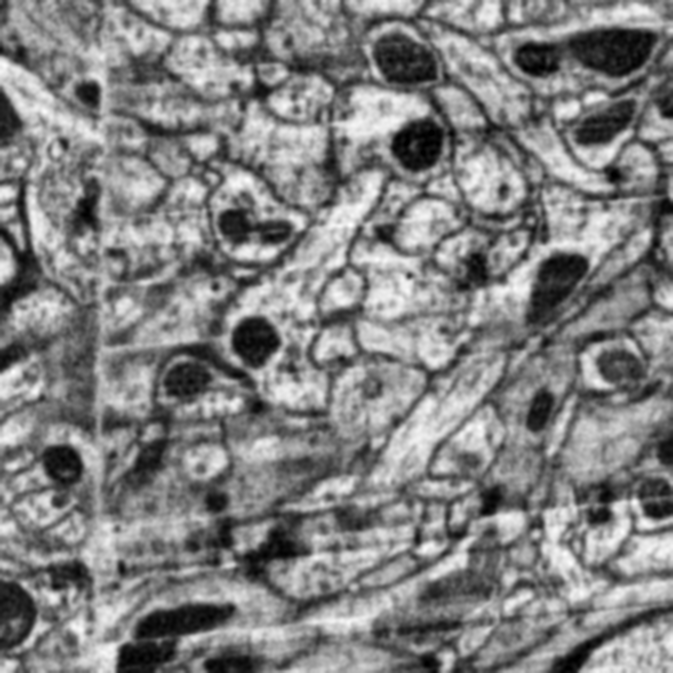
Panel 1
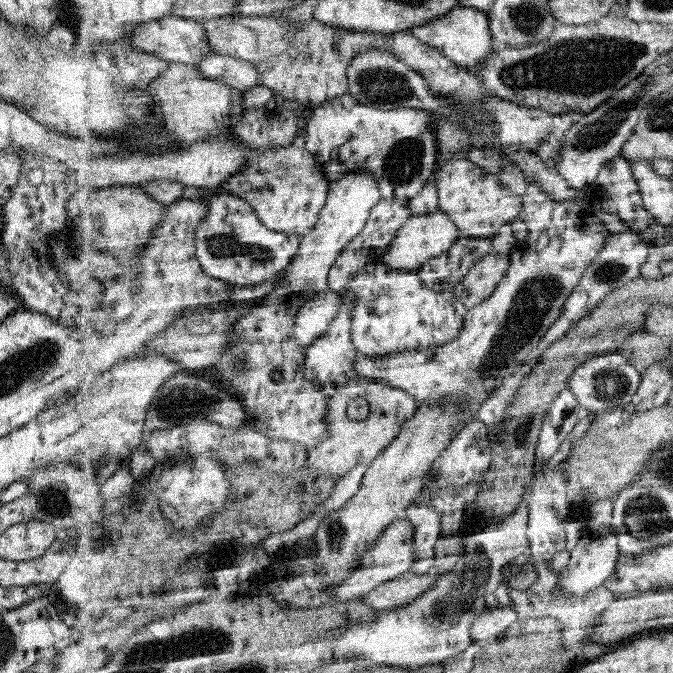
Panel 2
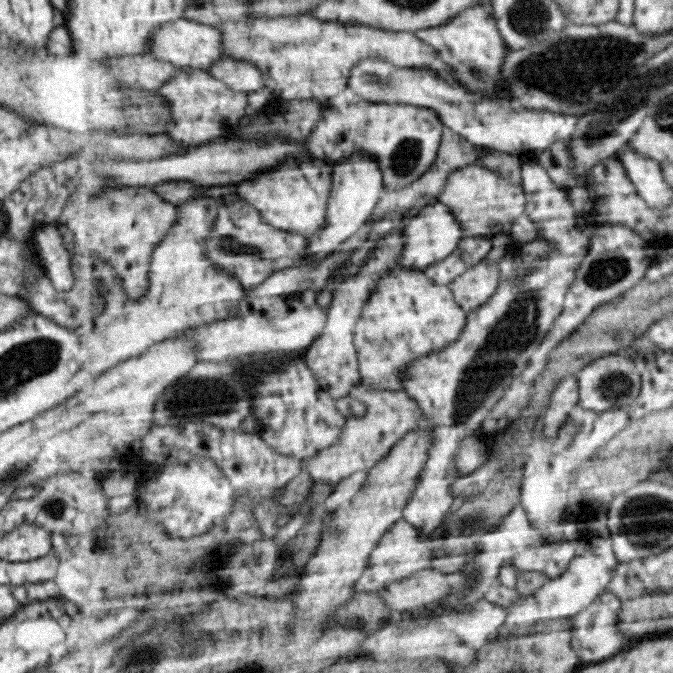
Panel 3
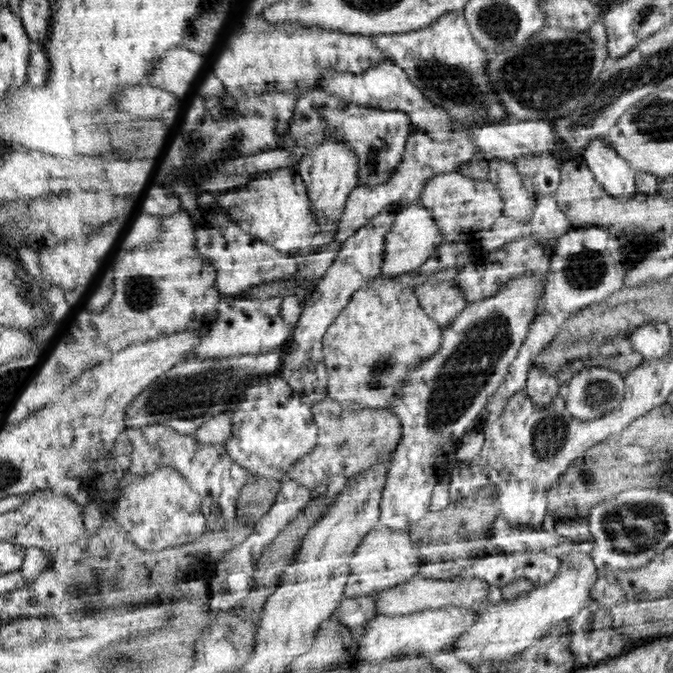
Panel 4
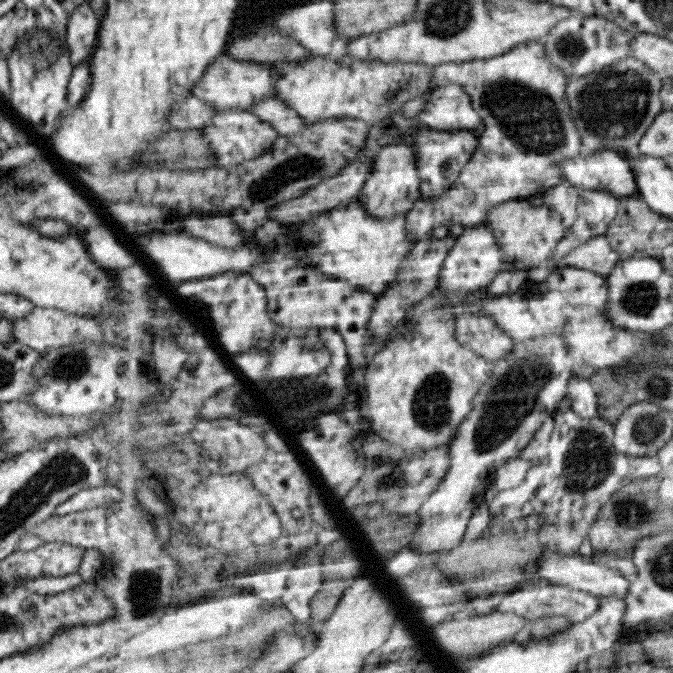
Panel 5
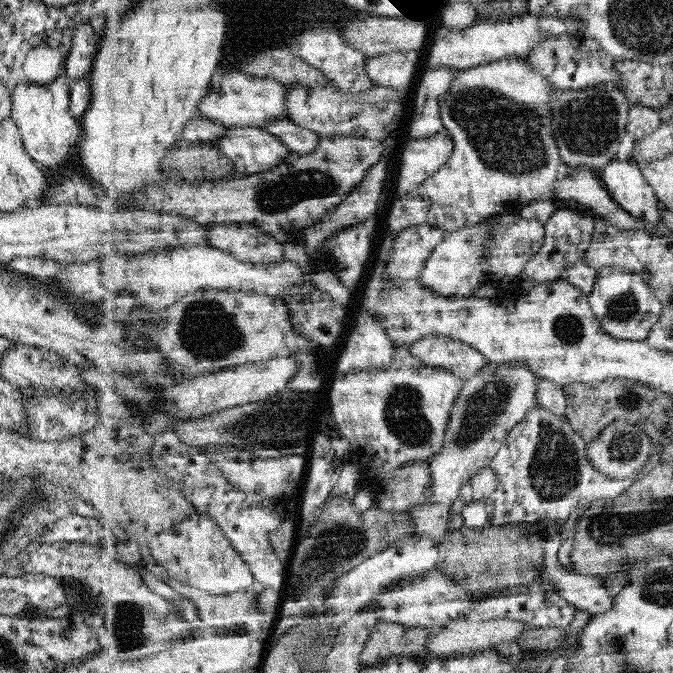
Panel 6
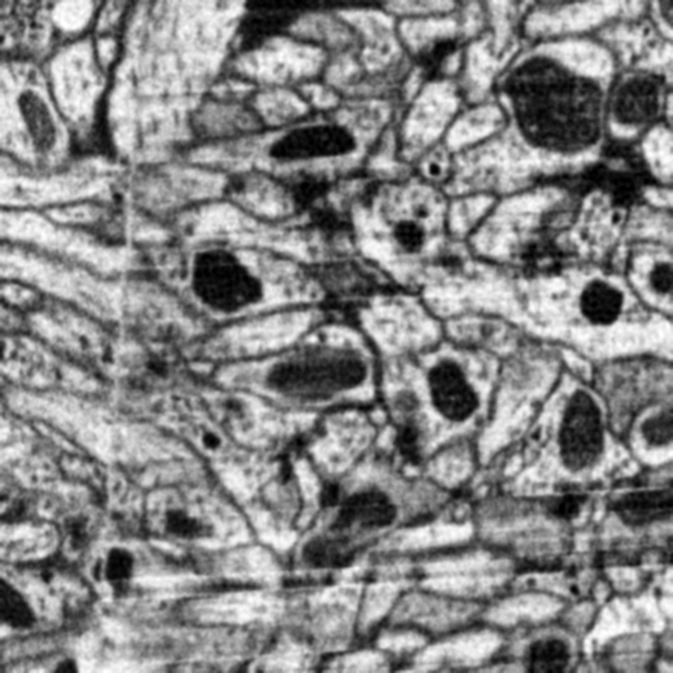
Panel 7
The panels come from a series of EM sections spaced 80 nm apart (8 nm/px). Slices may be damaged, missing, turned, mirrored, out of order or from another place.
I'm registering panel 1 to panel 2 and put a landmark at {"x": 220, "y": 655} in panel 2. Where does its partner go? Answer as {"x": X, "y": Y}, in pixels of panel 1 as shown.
{"x": 229, "y": 630}

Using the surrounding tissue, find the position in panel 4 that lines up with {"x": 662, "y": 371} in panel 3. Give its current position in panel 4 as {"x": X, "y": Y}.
{"x": 640, "y": 375}

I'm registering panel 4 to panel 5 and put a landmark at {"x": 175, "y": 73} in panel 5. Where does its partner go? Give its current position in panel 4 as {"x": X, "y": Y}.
{"x": 136, "y": 65}

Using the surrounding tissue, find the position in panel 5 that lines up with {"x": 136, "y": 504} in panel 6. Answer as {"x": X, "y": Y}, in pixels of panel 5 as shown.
{"x": 158, "y": 470}

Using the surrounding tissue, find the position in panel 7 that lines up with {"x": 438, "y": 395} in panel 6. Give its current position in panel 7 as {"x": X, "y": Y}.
{"x": 477, "y": 367}

